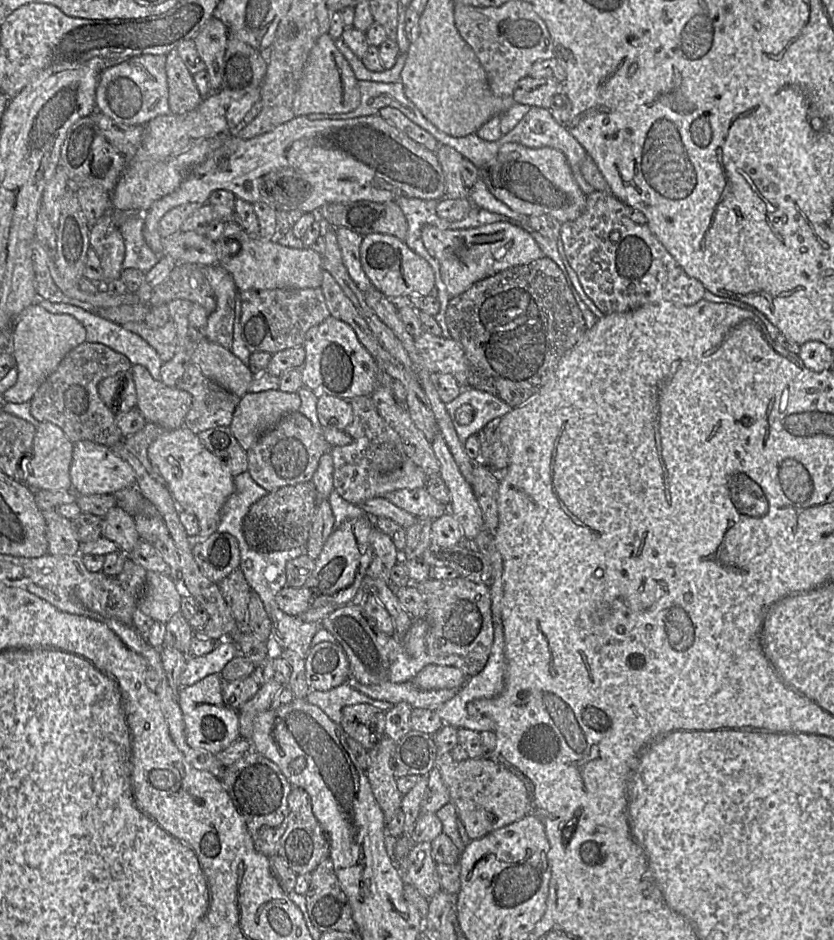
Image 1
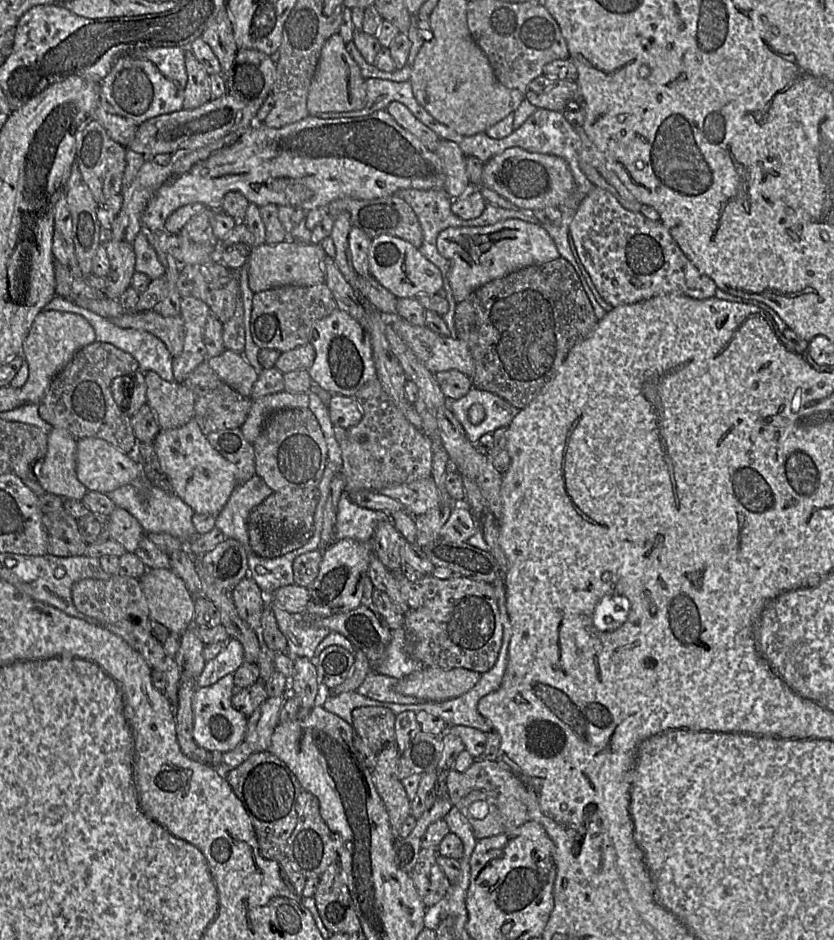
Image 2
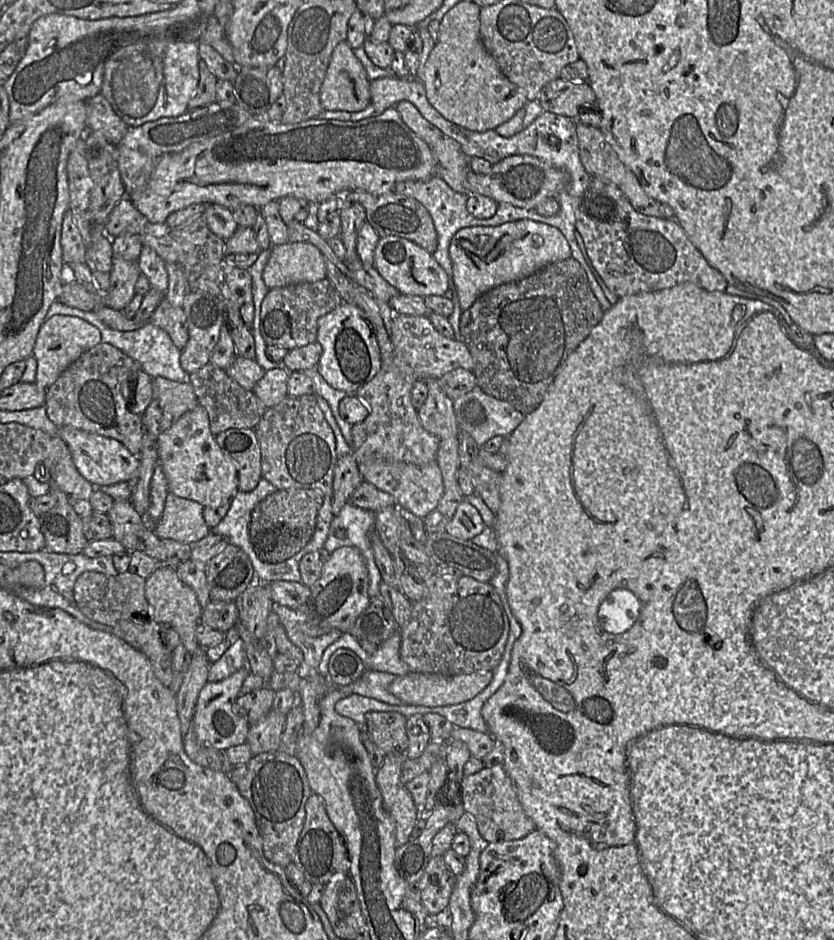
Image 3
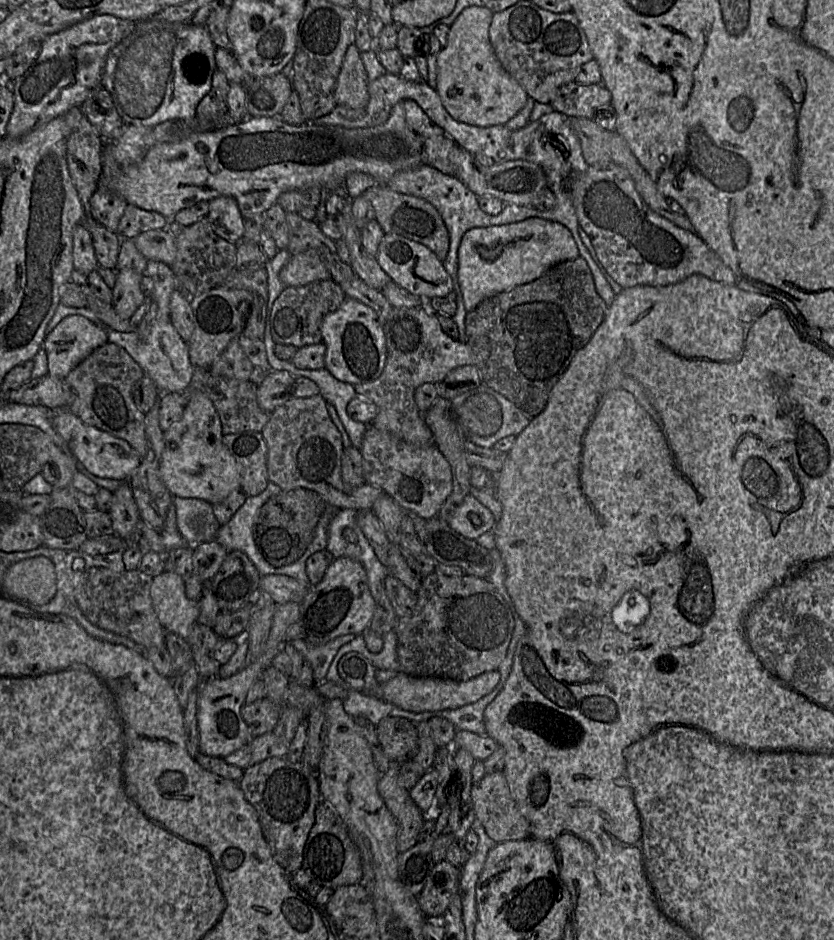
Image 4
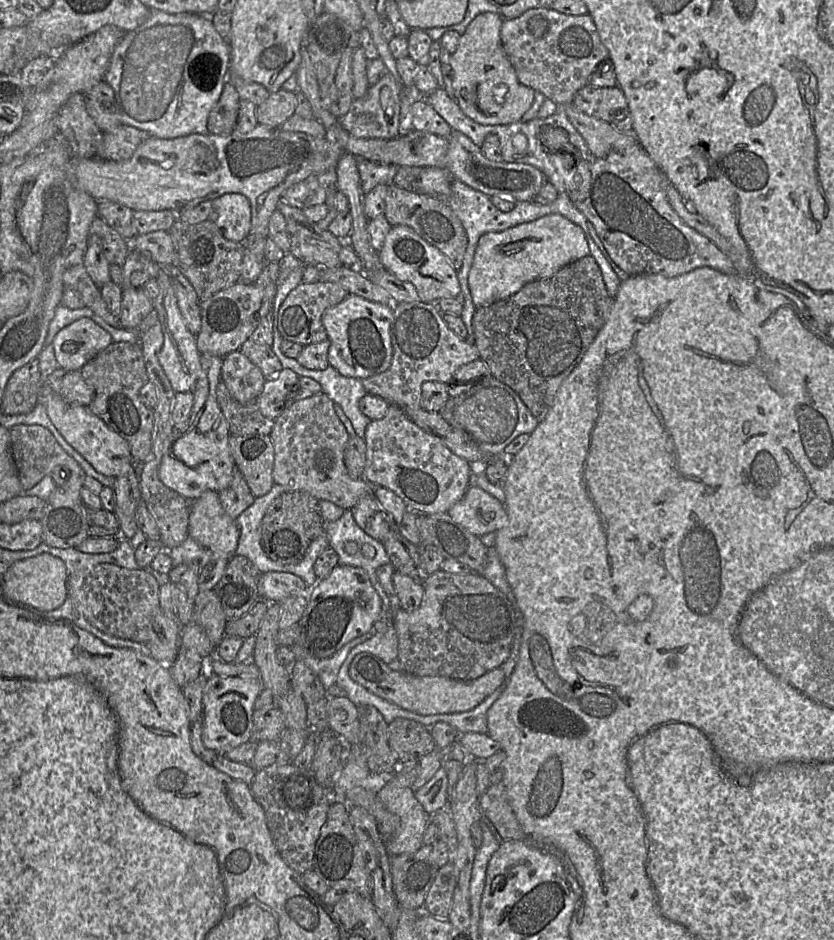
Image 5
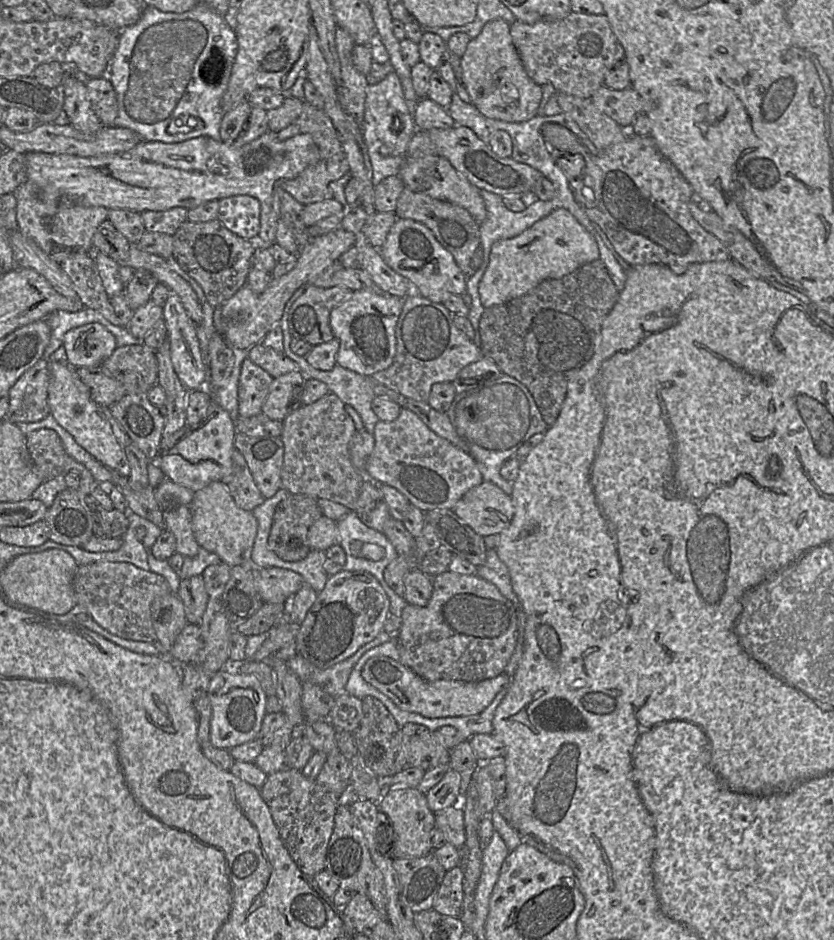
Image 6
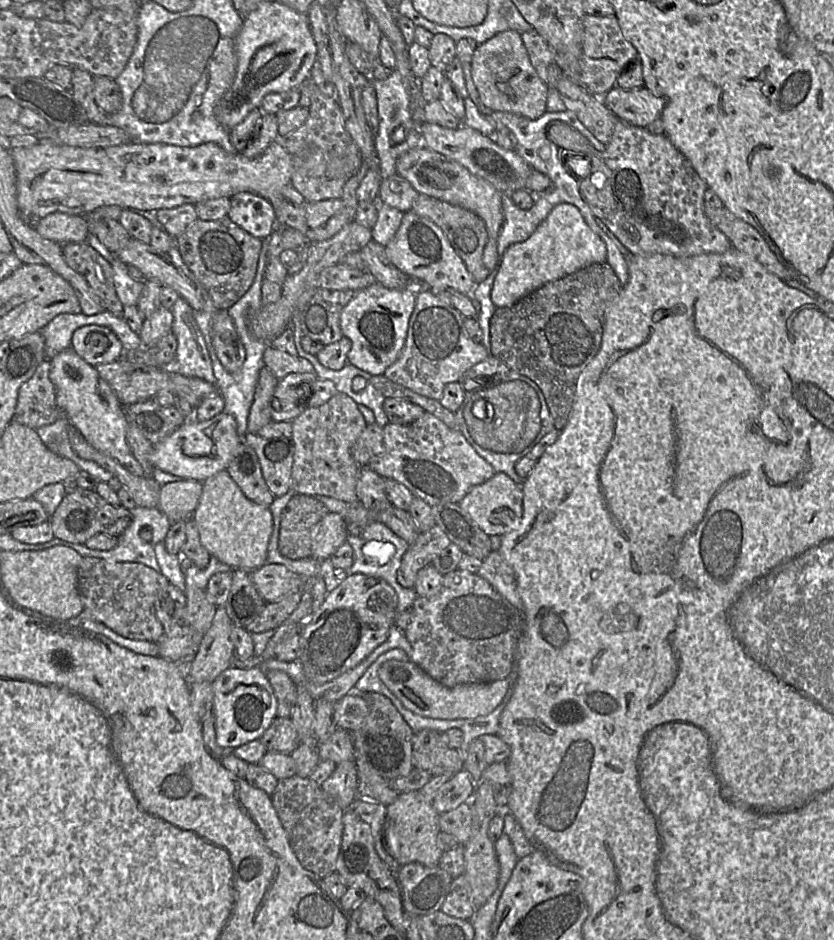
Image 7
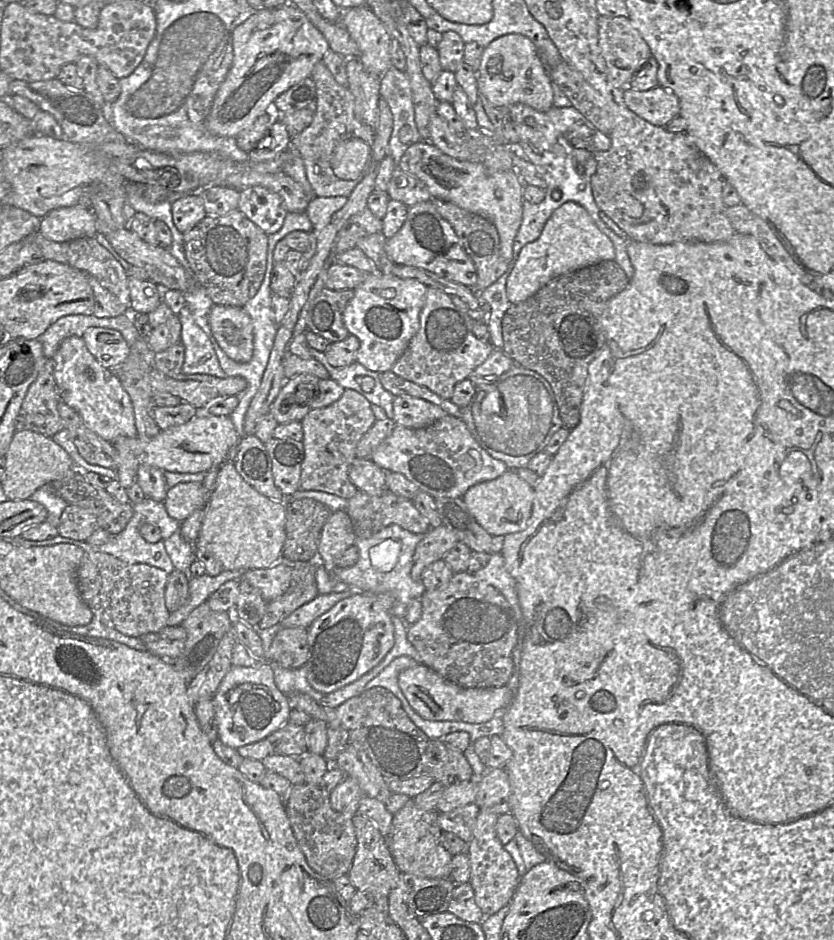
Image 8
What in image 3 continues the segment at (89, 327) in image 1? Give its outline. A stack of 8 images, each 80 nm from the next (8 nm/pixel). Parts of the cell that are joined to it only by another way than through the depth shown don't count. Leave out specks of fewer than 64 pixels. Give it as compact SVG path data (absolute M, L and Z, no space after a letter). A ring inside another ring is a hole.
M58 298L55 300L46 315L50 318L54 315L72 315L82 318L99 329L101 332L102 343L108 343L121 350L124 354L140 364L140 369L151 378L163 377L176 382L187 381L188 373L186 373L180 365L180 356L182 350L177 348L172 342L169 334L150 322L142 324L139 328L132 331L118 331L107 326L99 319L94 311L85 311L65 305Z

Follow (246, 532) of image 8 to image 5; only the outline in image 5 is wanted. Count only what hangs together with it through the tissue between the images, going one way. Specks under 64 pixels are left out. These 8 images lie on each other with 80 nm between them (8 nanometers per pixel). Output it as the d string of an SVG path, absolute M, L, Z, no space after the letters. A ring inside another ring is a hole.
M206 490L192 501L188 533L205 549L228 557L236 552L239 527L222 508L219 492Z

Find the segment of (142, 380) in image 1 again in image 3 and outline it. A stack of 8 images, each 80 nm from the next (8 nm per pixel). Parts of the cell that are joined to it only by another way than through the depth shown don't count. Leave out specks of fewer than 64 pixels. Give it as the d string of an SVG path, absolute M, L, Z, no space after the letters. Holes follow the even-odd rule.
M155 377L152 378L152 388L153 399L175 420L198 405L193 386L188 381L176 382Z

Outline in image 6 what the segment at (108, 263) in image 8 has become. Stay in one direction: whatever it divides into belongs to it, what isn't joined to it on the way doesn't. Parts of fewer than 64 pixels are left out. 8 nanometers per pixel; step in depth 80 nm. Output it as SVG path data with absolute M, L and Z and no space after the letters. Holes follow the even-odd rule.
M86 251L70 255L61 267L71 279L79 299L85 308L99 312L110 323L121 326L110 302L94 259Z

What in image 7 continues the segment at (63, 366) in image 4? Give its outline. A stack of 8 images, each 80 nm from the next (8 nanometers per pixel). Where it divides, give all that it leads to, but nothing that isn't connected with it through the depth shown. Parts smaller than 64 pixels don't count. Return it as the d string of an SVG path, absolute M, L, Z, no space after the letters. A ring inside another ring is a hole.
M86 325L76 329L70 347L94 367L115 362L125 352L116 334L99 325Z

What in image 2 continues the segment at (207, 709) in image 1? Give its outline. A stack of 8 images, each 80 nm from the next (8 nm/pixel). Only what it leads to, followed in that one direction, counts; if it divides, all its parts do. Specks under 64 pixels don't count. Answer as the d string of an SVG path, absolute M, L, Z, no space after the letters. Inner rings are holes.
M228 674L216 683L198 687L192 696L192 735L195 743L211 752L212 754L223 754L234 749L245 738L247 729L247 717L236 710L231 698L236 691L232 674Z

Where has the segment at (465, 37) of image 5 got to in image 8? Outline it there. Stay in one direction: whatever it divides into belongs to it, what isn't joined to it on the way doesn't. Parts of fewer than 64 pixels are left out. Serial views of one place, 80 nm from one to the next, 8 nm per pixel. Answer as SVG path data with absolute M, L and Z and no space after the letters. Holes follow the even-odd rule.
M508 34L487 45L476 73L479 90L493 107L524 104L537 111L547 111L553 106L551 74L540 59L535 44L521 34Z

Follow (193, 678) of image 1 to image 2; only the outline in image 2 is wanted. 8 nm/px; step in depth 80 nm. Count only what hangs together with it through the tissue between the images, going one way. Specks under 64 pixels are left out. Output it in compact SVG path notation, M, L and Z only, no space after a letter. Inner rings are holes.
M232 638L215 658L206 661L203 671L195 681L195 686L210 686L226 675L233 674L243 662L243 648L238 640Z

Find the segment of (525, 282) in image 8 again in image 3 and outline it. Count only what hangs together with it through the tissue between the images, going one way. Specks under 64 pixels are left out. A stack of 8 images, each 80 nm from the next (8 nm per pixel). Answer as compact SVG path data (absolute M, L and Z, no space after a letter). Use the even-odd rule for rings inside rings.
M521 219L499 226L473 226L458 230L448 248L453 282L460 308L468 309L484 292L526 278L545 266L572 256L570 246L555 227Z

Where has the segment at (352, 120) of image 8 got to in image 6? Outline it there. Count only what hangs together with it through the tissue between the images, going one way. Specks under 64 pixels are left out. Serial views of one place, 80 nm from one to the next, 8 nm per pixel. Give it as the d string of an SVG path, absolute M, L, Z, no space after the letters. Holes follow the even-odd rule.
M304 104L300 116L276 134L280 140L286 140L298 134L311 134L321 150L321 160L317 164L309 166L294 179L282 183L282 188L304 206L333 199L331 183L349 174L349 165L340 137L323 109L316 108L312 104Z

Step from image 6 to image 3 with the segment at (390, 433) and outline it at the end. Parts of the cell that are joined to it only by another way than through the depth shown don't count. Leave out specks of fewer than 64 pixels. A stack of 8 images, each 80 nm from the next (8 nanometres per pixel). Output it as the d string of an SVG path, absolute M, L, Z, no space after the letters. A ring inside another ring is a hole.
M377 459L371 464L363 464L361 475L364 481L390 494L399 508L408 510L422 519L436 508L444 492L442 474L435 460L426 465L416 465Z

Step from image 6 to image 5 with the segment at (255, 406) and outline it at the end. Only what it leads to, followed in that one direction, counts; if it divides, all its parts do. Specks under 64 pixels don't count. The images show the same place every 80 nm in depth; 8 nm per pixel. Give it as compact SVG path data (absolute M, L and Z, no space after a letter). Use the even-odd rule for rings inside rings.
M240 350L223 357L221 380L234 399L242 404L255 404L267 378Z

